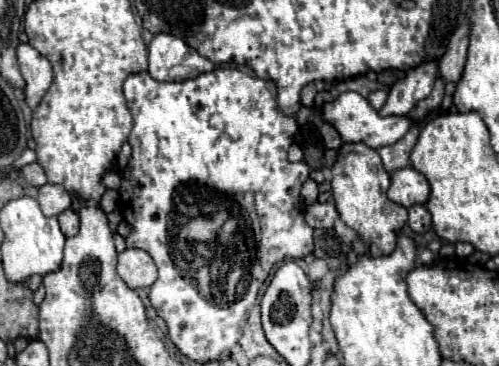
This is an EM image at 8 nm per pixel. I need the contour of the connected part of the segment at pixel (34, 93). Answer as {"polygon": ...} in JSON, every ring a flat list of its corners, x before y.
{"polygon":[[20,43,16,55,18,55,20,73,24,77,24,99,28,107,34,109,54,81,52,65,44,55,40,55,28,43]]}

